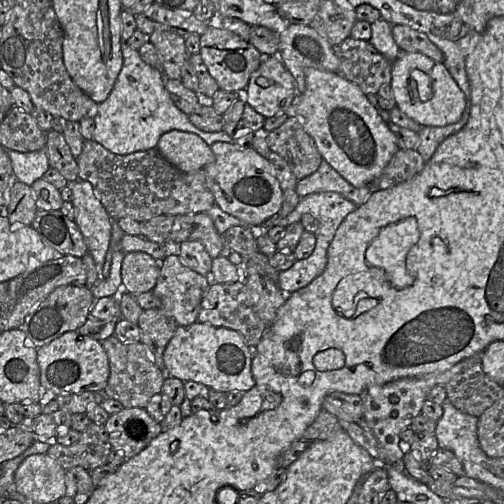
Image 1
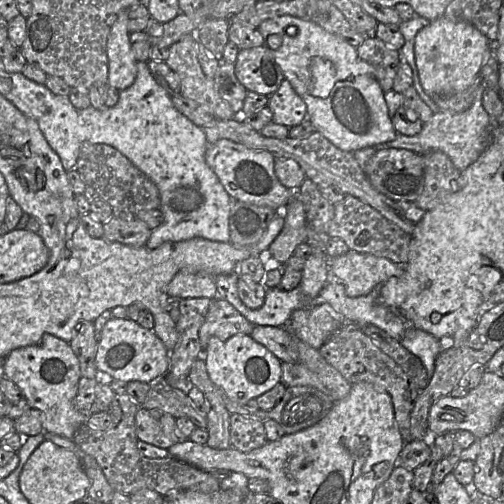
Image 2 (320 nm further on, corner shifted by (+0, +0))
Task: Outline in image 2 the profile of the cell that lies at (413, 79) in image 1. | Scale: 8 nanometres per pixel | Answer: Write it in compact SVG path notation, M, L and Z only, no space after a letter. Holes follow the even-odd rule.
M442 16L422 28L415 36L414 58L423 90L431 97L461 93L475 83L482 66L492 55L491 41L476 27Z

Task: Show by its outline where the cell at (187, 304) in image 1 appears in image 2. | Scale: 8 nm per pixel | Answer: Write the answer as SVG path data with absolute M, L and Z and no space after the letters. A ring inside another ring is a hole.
M186 298L179 301L180 316L176 321L177 343L170 352L169 369L165 376L187 379L197 359L203 360L199 330L212 299Z

